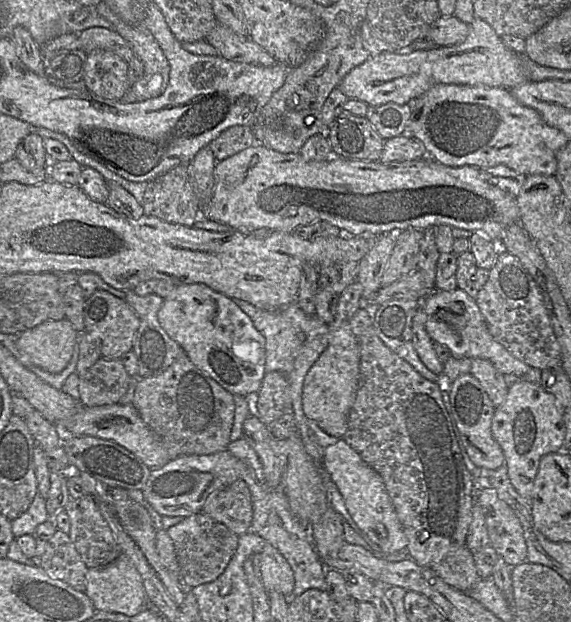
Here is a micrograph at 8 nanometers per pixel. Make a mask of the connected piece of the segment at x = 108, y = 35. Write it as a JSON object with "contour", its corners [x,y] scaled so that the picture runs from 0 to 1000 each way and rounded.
{"contour":[[[159,43],[138,53],[142,80],[152,87],[165,80],[187,80],[214,92],[224,103],[238,92],[224,68],[201,48]]]}

